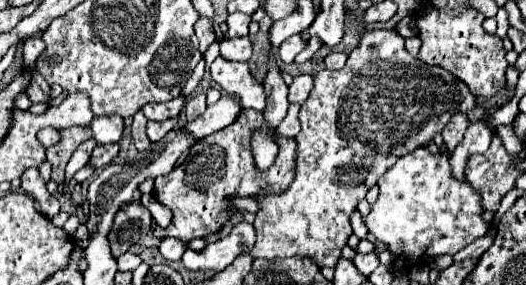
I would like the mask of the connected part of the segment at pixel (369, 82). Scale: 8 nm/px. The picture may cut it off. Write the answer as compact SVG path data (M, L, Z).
M371 29L371 31L365 31L363 35L361 35L361 41L359 41L359 47L357 47L357 51L353 51L351 55L349 55L349 59L347 59L347 65L341 69L341 71L329 71L329 69L323 69L323 71L319 71L317 75L315 75L315 87L313 87L313 91L311 91L311 95L309 95L309 99L301 105L301 113L299 113L299 119L301 119L301 131L297 133L297 137L295 137L295 143L297 143L297 159L295 159L295 179L293 179L293 183L289 185L289 189L285 189L285 191L281 191L281 193L265 193L265 191L259 191L259 195L257 195L257 203L259 203L259 211L255 213L255 231L257 231L257 243L255 243L255 247L251 249L251 257L255 257L255 259L287 259L287 257L299 257L299 259L311 259L317 267L335 267L337 265L337 261L341 259L341 251L343 251L343 247L347 245L347 239L353 235L353 231L351 231L351 223L349 223L349 217L351 217L351 213L357 209L357 203L359 201L363 201L365 199L365 195L367 195L367 191L379 181L379 177L387 171L387 169L391 169L391 165L399 159L399 157L403 157L403 155L407 155L407 153L411 153L411 151L415 151L415 149L419 149L419 147L427 147L433 139L435 139L435 135L439 135L439 133L443 133L443 129L447 127L447 123L451 121L451 117L453 117L453 113L469 113L469 111L473 111L477 107L477 97L469 91L469 87L463 83L463 81L459 81L457 77L453 77L447 69L443 69L443 67L439 67L439 65L425 65L425 63L421 63L417 57L411 57L407 51L405 51L405 45L403 45L403 37L397 33L397 31L377 31L377 29Z

